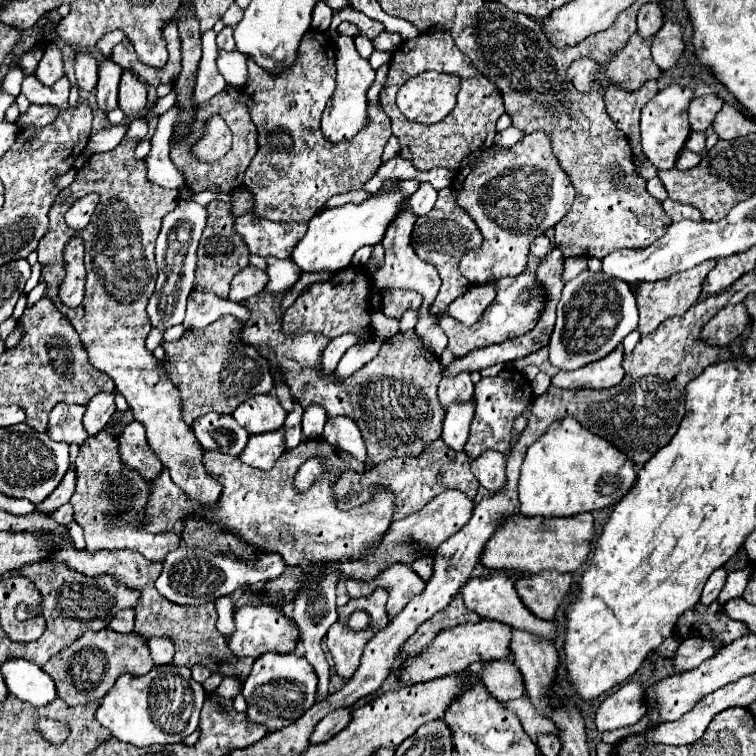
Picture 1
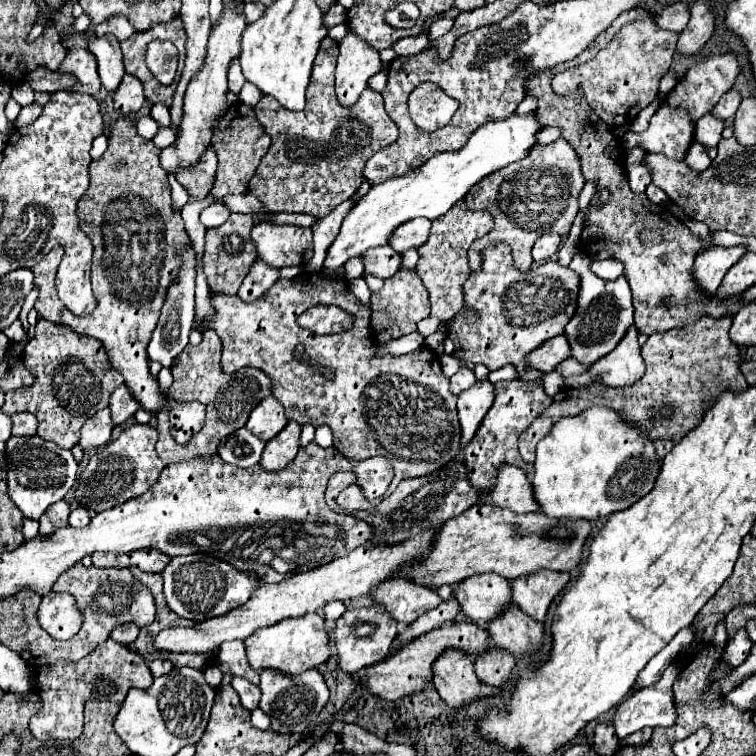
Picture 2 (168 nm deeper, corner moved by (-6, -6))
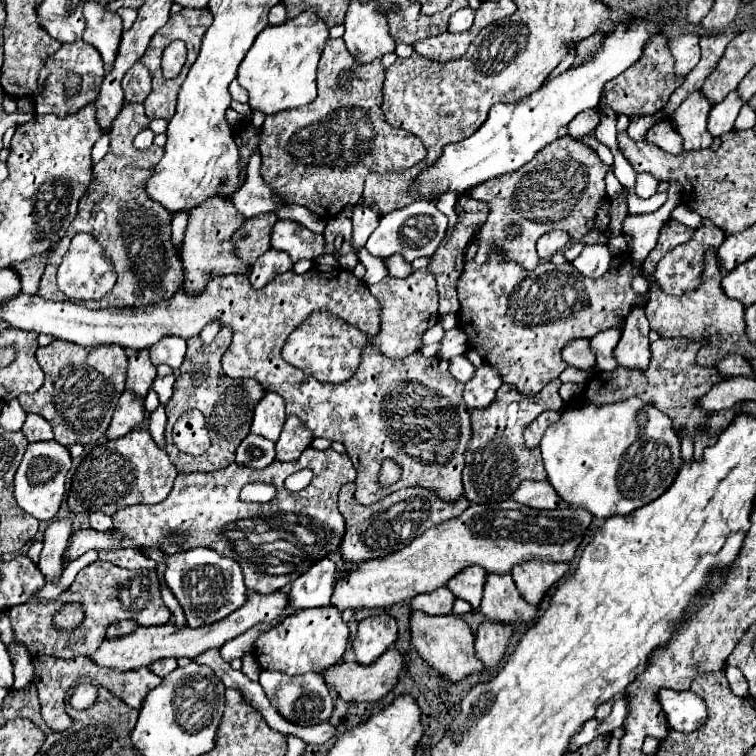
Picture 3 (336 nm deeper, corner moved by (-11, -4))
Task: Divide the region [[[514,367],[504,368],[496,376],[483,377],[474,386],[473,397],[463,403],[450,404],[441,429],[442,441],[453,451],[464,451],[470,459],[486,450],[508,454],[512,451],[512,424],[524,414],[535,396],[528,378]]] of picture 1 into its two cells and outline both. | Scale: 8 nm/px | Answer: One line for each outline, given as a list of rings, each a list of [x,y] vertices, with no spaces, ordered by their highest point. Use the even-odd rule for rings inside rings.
[[[514,367],[504,368],[496,376],[483,377],[475,384],[473,393],[475,413],[464,448],[470,459],[480,457],[486,450],[497,450],[505,454],[512,451],[512,424],[518,416],[524,414],[528,404],[535,398],[530,381],[522,373]]]
[[[473,397],[463,403],[450,404],[443,420],[443,429],[441,429],[442,441],[448,448],[456,452],[464,451],[474,413]]]

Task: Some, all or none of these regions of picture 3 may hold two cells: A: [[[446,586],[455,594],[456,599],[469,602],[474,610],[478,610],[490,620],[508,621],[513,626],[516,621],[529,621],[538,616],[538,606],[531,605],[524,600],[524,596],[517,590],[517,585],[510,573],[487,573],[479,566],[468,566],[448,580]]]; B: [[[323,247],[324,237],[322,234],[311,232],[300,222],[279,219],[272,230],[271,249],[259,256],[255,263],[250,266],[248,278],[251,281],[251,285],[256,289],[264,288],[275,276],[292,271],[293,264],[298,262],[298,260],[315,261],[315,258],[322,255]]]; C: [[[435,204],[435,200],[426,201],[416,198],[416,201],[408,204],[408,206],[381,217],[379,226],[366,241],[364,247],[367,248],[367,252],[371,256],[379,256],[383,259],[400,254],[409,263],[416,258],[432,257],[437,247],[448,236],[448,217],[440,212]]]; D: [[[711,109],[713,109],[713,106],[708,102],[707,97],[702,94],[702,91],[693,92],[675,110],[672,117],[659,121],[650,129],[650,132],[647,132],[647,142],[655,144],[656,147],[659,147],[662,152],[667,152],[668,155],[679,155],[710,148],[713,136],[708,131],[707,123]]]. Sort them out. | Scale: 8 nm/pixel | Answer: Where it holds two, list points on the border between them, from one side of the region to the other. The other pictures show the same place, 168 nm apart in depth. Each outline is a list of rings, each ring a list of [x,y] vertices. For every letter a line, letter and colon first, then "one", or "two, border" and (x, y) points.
A: two, border (488, 573), (482, 587), (482, 596), (478, 609)
B: two, border (271, 247), (284, 251), (294, 262)
C: one
D: two, border (669, 118), (674, 129), (682, 139), (683, 152)

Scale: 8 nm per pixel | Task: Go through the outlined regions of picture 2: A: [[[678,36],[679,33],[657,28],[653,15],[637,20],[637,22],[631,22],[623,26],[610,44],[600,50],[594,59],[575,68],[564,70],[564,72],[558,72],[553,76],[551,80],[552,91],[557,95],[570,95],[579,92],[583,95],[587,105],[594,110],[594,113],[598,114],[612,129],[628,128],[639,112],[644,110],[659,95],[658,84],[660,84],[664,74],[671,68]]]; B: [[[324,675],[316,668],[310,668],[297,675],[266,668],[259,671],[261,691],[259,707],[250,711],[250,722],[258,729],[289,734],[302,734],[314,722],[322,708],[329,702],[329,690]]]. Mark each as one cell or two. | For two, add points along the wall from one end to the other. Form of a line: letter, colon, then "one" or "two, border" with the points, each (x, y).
A: one
B: two, border (259, 706), (269, 718), (271, 730)

